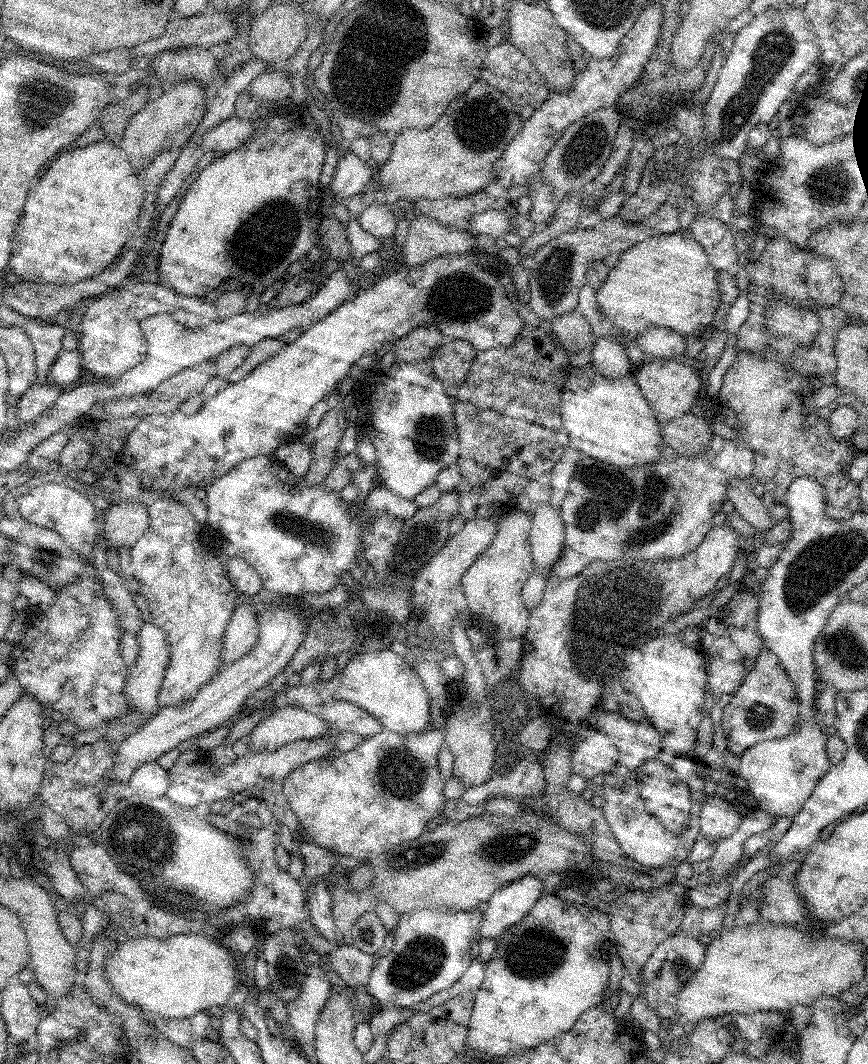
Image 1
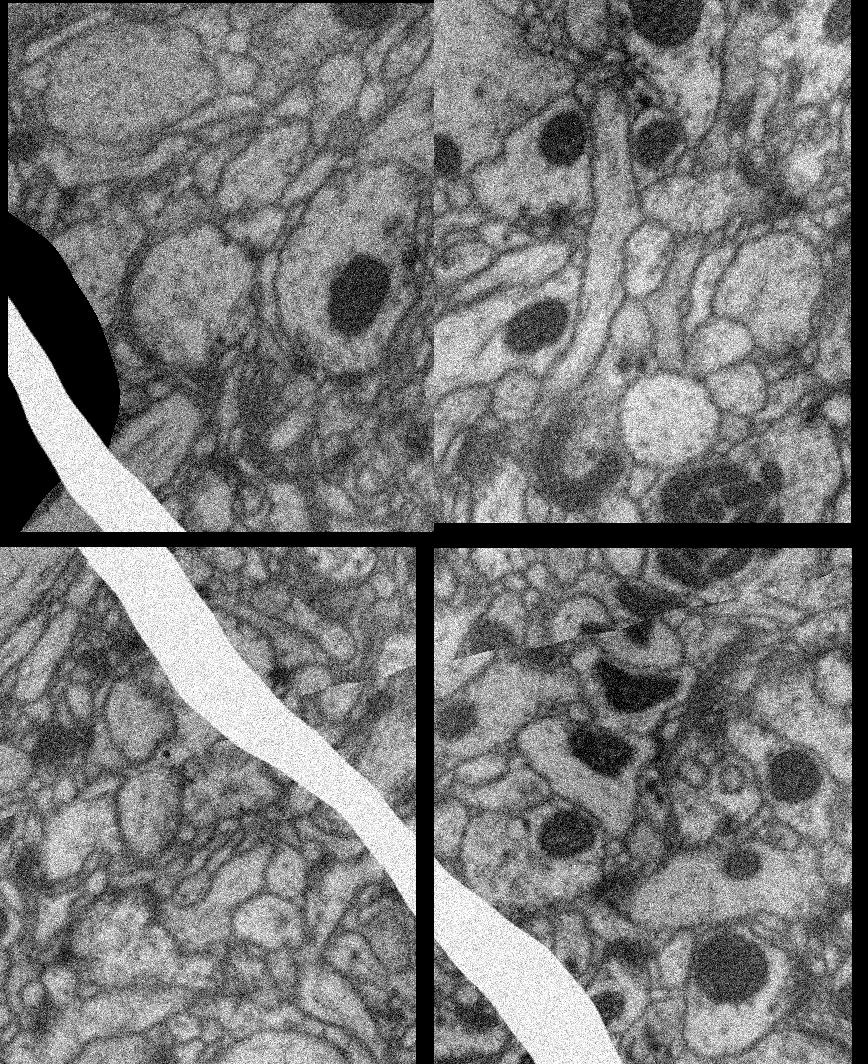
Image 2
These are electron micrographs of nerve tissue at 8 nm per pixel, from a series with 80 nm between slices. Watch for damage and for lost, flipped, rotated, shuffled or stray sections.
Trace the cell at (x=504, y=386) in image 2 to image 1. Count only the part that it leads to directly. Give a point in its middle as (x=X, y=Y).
(x=451, y=362)

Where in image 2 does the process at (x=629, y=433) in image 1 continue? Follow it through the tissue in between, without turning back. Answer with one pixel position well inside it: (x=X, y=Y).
(x=667, y=420)

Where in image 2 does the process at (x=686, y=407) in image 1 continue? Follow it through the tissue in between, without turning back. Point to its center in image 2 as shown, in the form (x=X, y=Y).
(x=739, y=390)

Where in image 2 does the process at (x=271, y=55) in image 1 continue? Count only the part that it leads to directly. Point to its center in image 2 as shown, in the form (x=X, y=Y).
(x=338, y=79)

